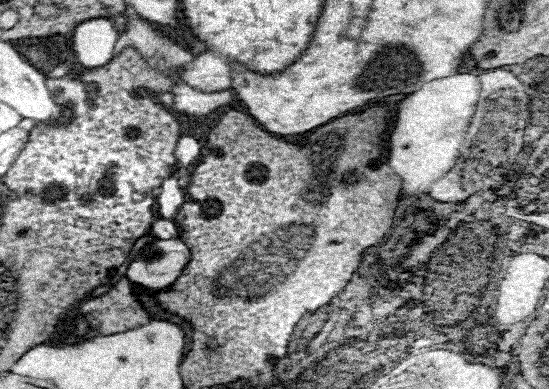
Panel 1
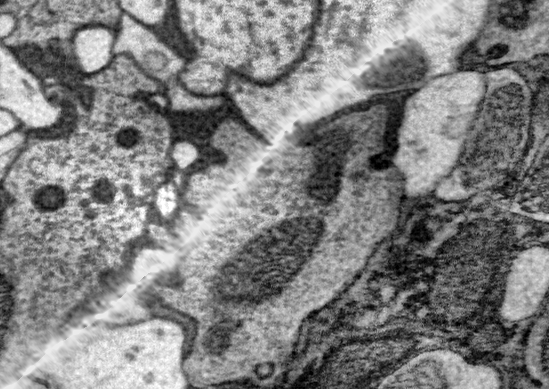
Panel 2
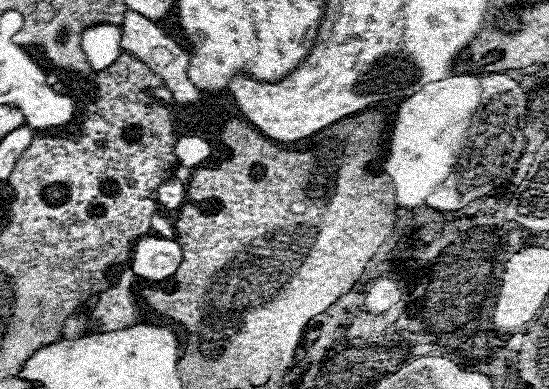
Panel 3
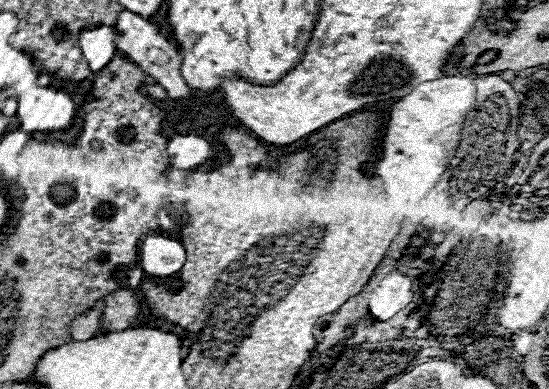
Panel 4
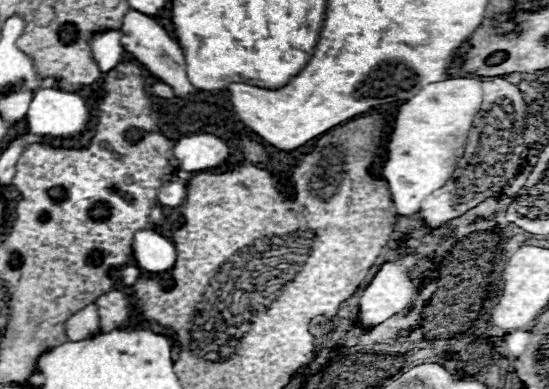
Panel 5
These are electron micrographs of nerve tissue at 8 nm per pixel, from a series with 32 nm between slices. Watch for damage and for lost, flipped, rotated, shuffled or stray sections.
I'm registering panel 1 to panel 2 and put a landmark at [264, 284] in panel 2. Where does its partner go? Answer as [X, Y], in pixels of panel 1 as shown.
[259, 288]

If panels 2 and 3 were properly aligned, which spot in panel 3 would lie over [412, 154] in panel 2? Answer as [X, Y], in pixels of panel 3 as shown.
[407, 158]

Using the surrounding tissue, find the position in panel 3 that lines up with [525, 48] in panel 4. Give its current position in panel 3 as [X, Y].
[532, 49]

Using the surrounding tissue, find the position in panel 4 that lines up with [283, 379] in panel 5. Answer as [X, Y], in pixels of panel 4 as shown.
[290, 380]

